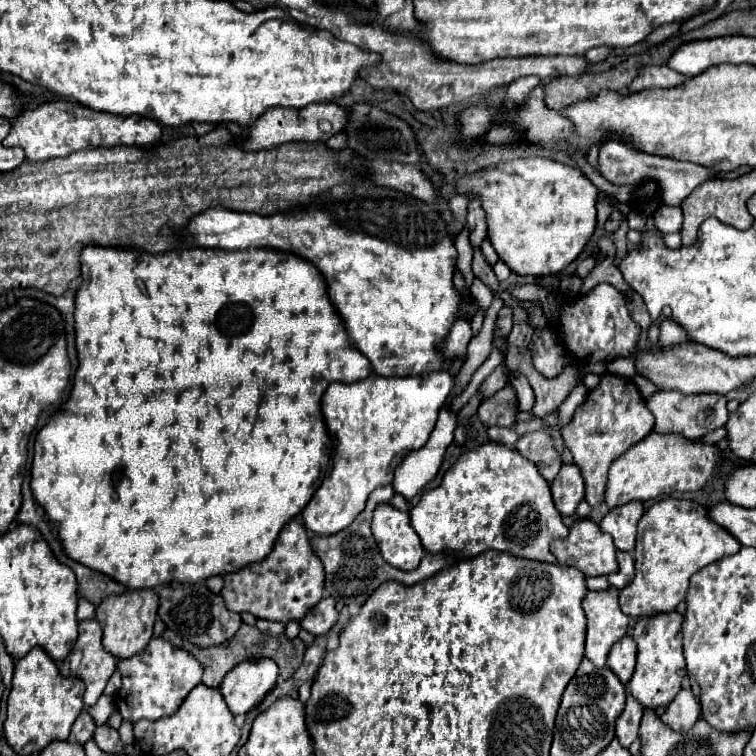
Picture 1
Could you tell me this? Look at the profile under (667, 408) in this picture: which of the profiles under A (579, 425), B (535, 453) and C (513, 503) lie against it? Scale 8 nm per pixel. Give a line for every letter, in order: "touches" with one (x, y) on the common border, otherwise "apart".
A: touches (651, 414)
B: apart
C: apart

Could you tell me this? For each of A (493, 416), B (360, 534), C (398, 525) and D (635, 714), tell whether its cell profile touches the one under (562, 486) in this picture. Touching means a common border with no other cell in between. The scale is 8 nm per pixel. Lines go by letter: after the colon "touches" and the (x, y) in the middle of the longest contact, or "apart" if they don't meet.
A: apart
B: apart
C: apart
D: apart

